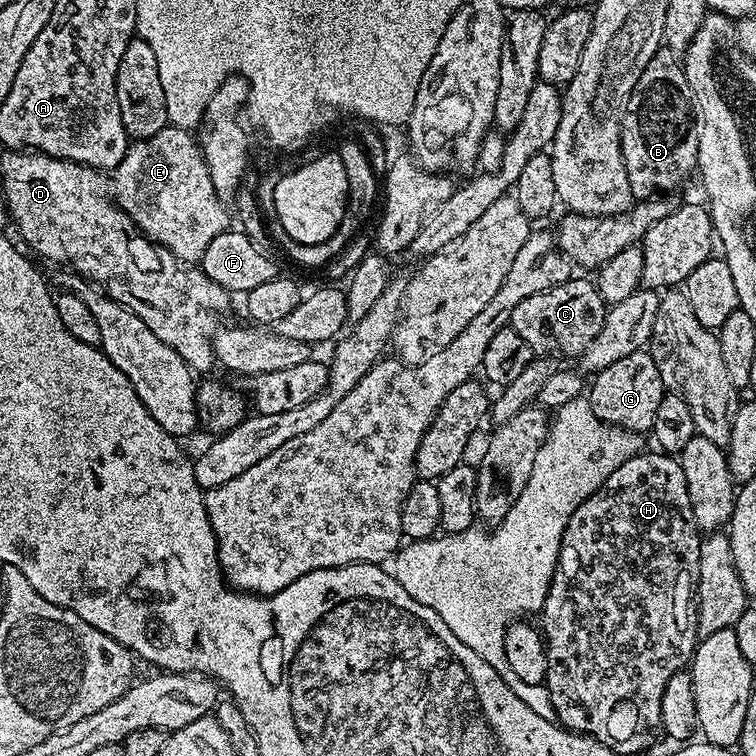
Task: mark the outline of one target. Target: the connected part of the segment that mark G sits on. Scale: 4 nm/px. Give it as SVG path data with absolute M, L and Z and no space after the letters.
M641 350L634 354L626 354L626 358L618 358L618 362L610 362L601 372L591 377L592 385L587 385L586 399L590 410L594 410L596 417L604 424L613 424L616 428L625 428L628 432L641 434L651 433L654 426L654 417L662 398L666 394L662 374L658 374L658 366L654 366L654 358L651 351Z

